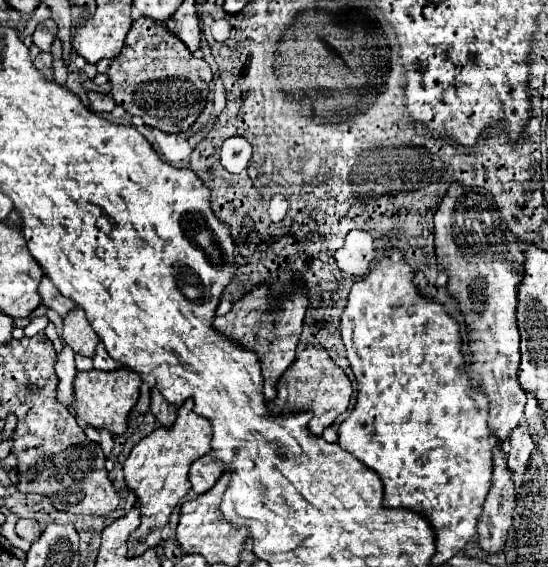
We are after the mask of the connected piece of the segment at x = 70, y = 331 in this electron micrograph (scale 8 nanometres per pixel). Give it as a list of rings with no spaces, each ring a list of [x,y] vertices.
[[[74,308],[72,312],[68,312],[68,316],[64,318],[62,338],[76,354],[82,354],[88,358],[94,356],[96,344],[100,342],[98,334],[92,330],[90,322],[86,320],[86,314],[82,308]]]

